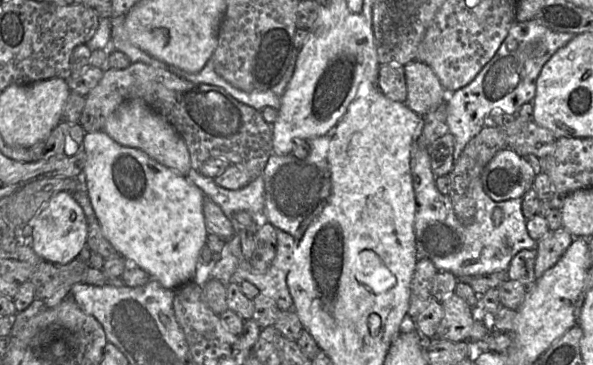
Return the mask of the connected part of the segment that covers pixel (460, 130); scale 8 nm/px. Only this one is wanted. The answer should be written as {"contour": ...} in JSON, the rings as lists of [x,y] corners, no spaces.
{"contour":[[[536,19],[515,22],[494,56],[482,67],[475,78],[464,87],[449,92],[445,104],[448,131],[454,136],[454,163],[461,155],[467,143],[487,125],[491,112],[500,109],[506,115],[516,115],[526,102],[532,102],[535,96],[536,80],[549,58],[561,47],[565,46],[576,34],[553,31],[539,23]]]}

